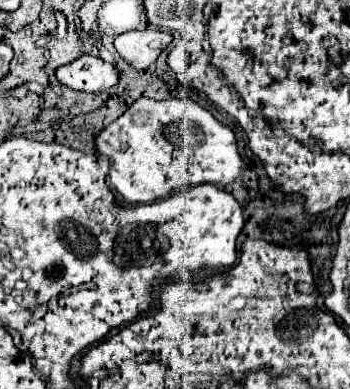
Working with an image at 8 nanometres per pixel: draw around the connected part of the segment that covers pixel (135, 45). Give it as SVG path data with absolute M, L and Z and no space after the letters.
M130 30L114 40L116 52L136 70L146 70L156 62L158 54L172 42L172 34L160 30Z

